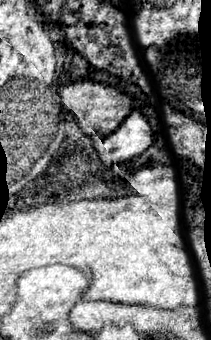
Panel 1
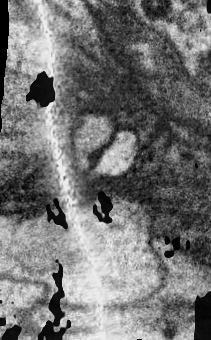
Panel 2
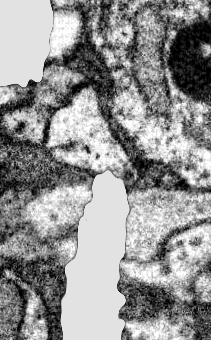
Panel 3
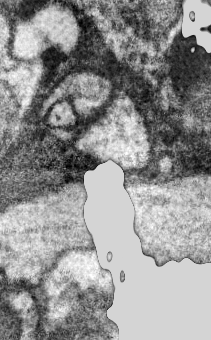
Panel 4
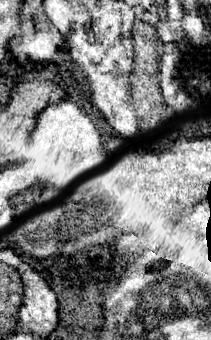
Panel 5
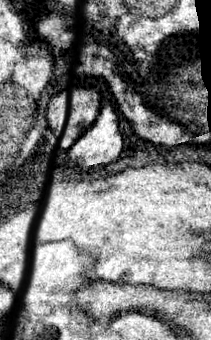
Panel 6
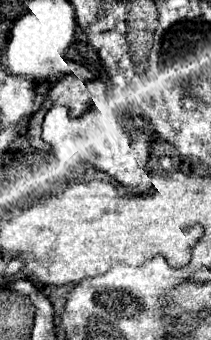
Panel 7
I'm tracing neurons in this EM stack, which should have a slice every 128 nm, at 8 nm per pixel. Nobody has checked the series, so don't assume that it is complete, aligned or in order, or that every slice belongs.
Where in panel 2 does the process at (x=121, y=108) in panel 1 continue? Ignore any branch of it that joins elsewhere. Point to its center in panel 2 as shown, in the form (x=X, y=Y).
(x=94, y=132)

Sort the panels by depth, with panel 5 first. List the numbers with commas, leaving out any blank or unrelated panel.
5, 3, 7, 4, 6, 1, 2

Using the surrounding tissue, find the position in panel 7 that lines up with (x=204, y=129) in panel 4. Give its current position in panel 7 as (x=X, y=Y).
(x=204, y=119)

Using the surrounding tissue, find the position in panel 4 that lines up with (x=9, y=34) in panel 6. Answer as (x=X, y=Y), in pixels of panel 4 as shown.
(x=9, y=29)

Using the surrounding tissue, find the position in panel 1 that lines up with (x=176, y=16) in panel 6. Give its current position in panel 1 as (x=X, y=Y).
(x=171, y=10)

